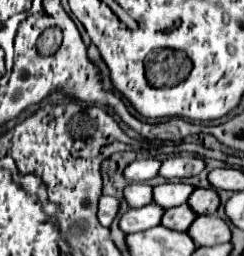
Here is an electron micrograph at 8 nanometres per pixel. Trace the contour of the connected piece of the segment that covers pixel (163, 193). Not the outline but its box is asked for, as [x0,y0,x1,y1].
[154,183,196,209]

